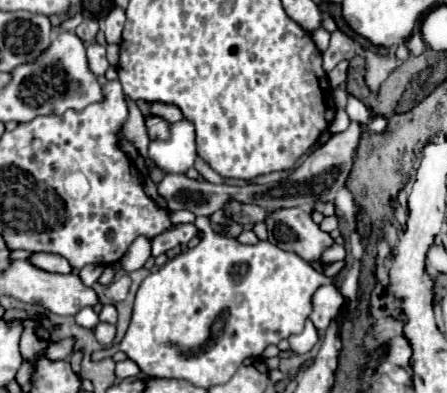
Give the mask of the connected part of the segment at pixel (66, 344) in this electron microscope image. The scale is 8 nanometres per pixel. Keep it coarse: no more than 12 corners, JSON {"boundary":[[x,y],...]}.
{"boundary":[[73,339],[49,343],[45,357],[49,361],[61,361],[71,357]]}

